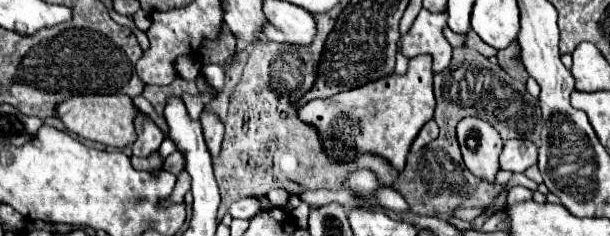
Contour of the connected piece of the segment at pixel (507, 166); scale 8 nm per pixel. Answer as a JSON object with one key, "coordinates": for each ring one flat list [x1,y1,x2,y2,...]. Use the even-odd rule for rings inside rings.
{"coordinates":[[507,140,499,156,501,170,525,172,529,166,537,164,537,146,529,140]]}

